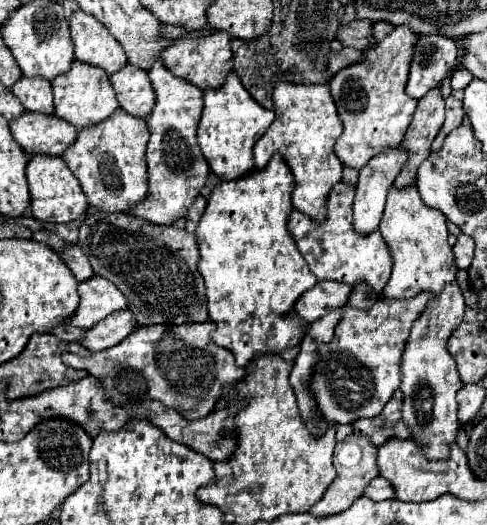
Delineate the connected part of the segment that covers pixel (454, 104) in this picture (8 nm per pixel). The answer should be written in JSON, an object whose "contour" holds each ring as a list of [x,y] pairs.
{"contour":[[[448,97],[448,99],[446,99],[446,121],[444,121],[440,133],[436,135],[434,143],[432,143],[432,151],[438,151],[438,147],[442,147],[446,135],[448,135],[450,131],[454,131],[456,127],[460,127],[460,125],[462,125],[462,119],[464,119],[462,101],[458,101],[458,99],[454,99],[454,97]]]}

